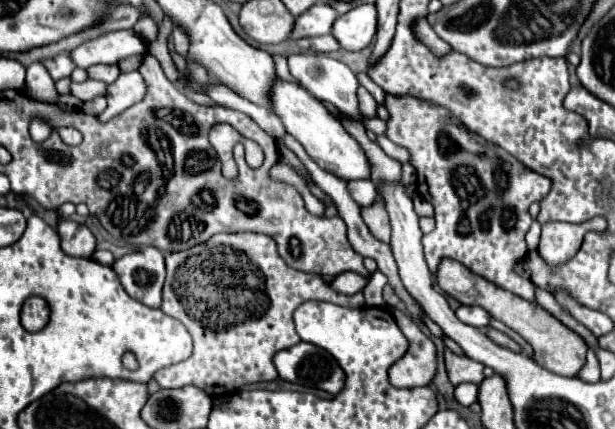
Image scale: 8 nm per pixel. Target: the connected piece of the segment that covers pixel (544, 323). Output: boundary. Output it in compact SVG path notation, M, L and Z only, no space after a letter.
M443 260L439 264L435 282L445 294L453 296L461 304L481 306L489 314L493 314L493 318L497 318L499 322L513 328L519 336L523 336L533 346L533 350L535 350L533 358L543 368L547 368L547 370L551 370L559 376L573 376L575 378L579 374L579 370L585 366L585 352L587 352L585 340L579 334L575 334L573 330L569 330L567 326L563 326L557 318L553 318L541 306L531 304L527 300L519 300L511 292L505 292L505 290L497 288L495 284L489 284L487 280L483 280L481 276L469 272L463 264L459 264L455 260Z

